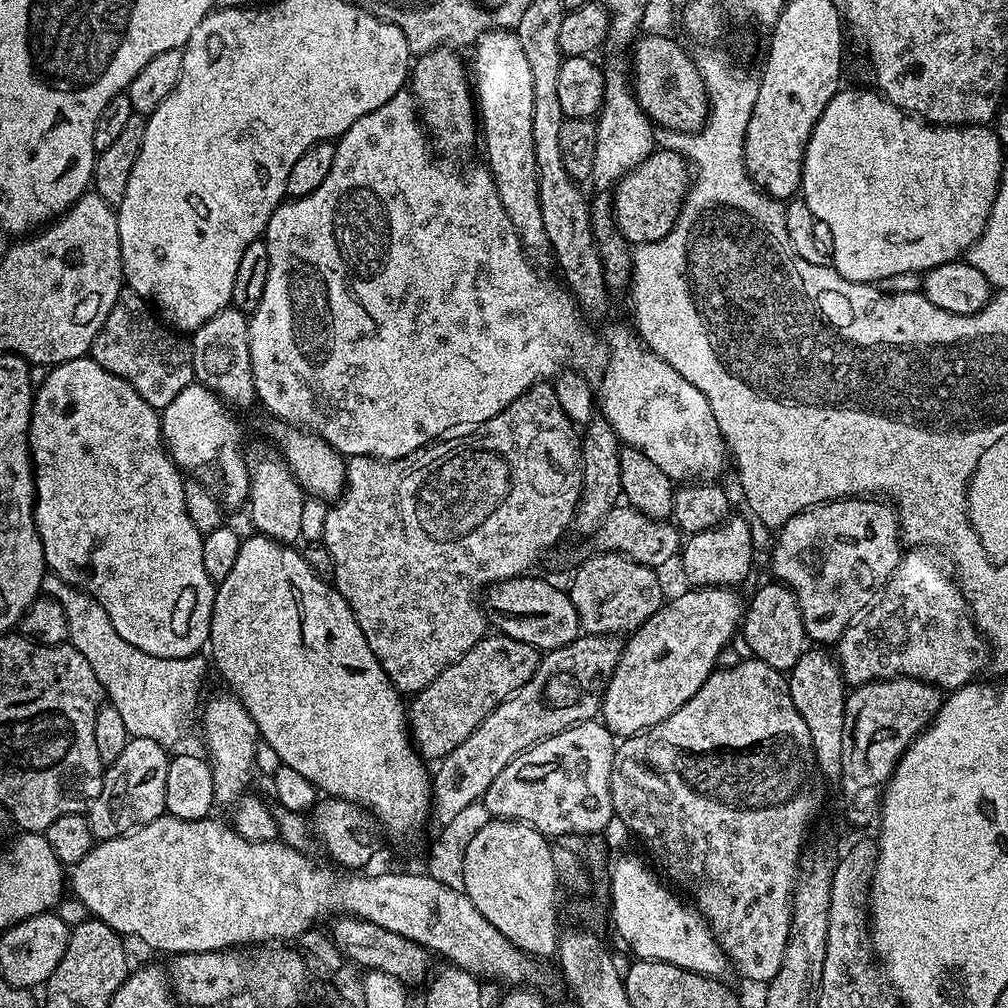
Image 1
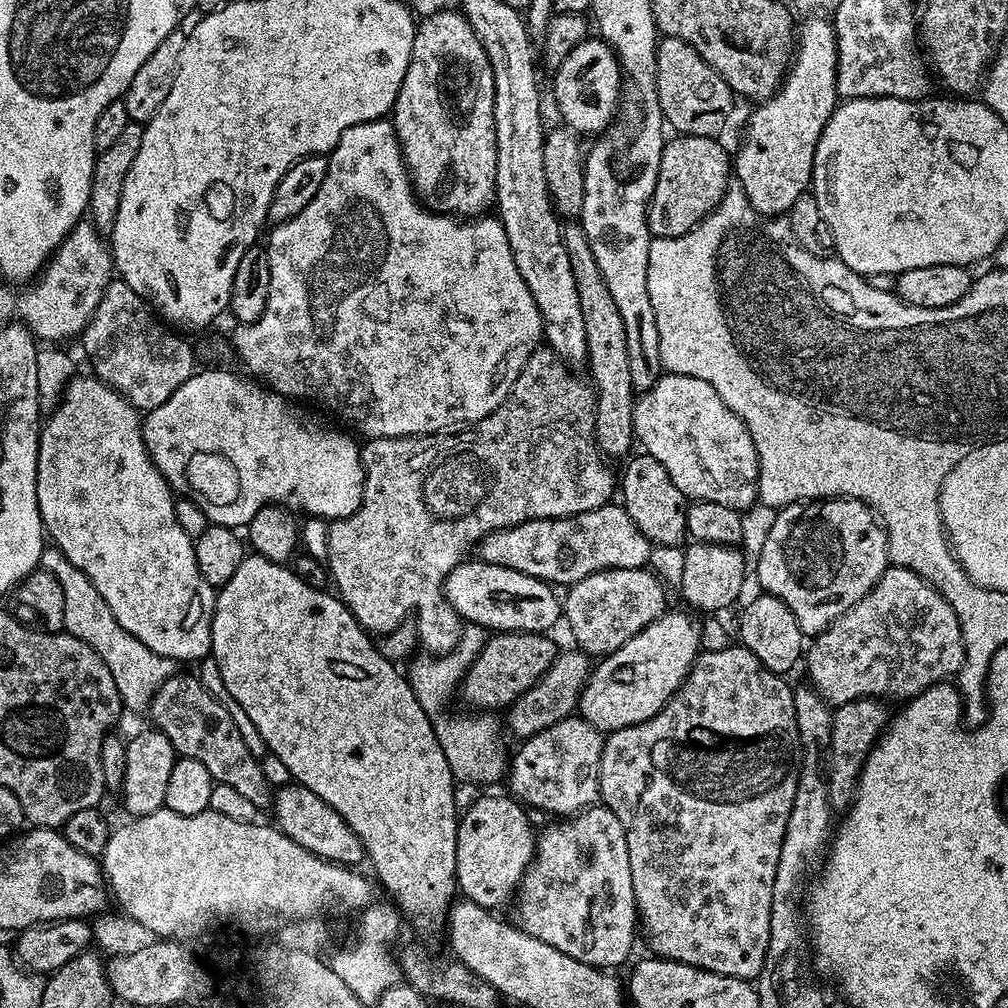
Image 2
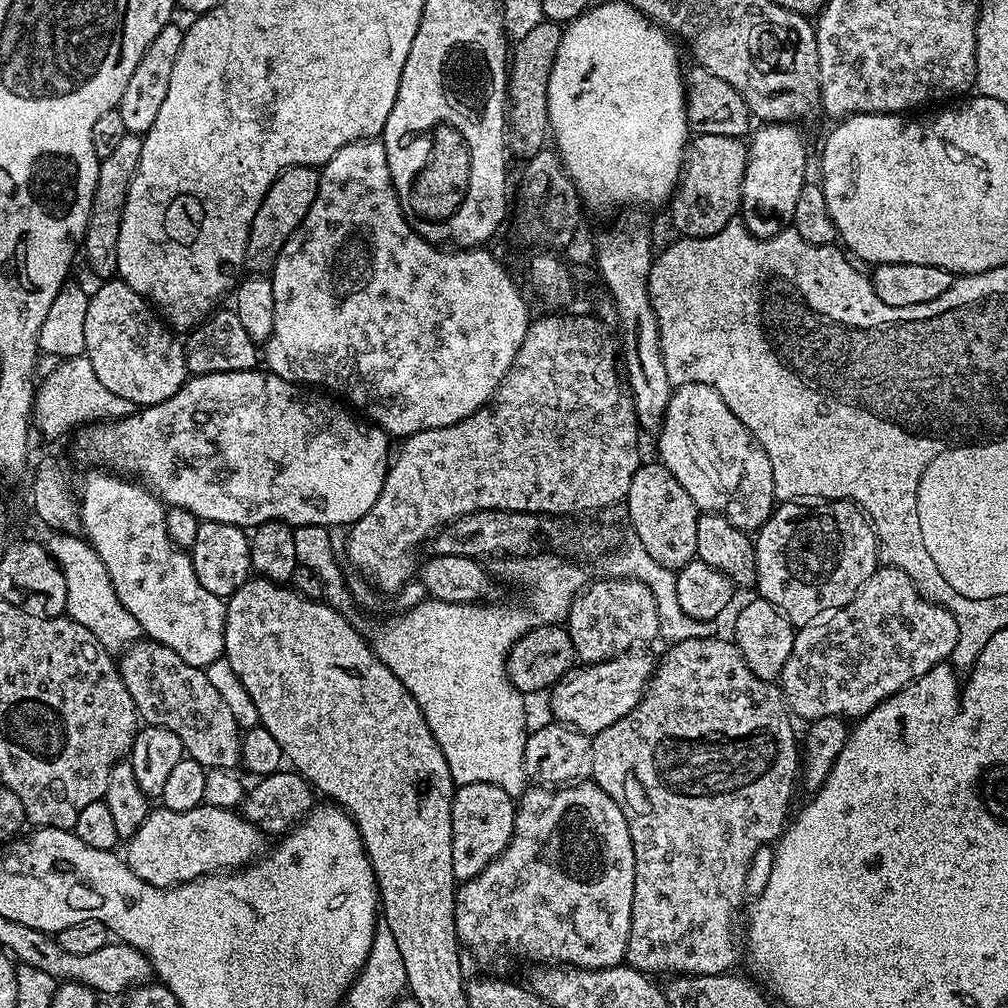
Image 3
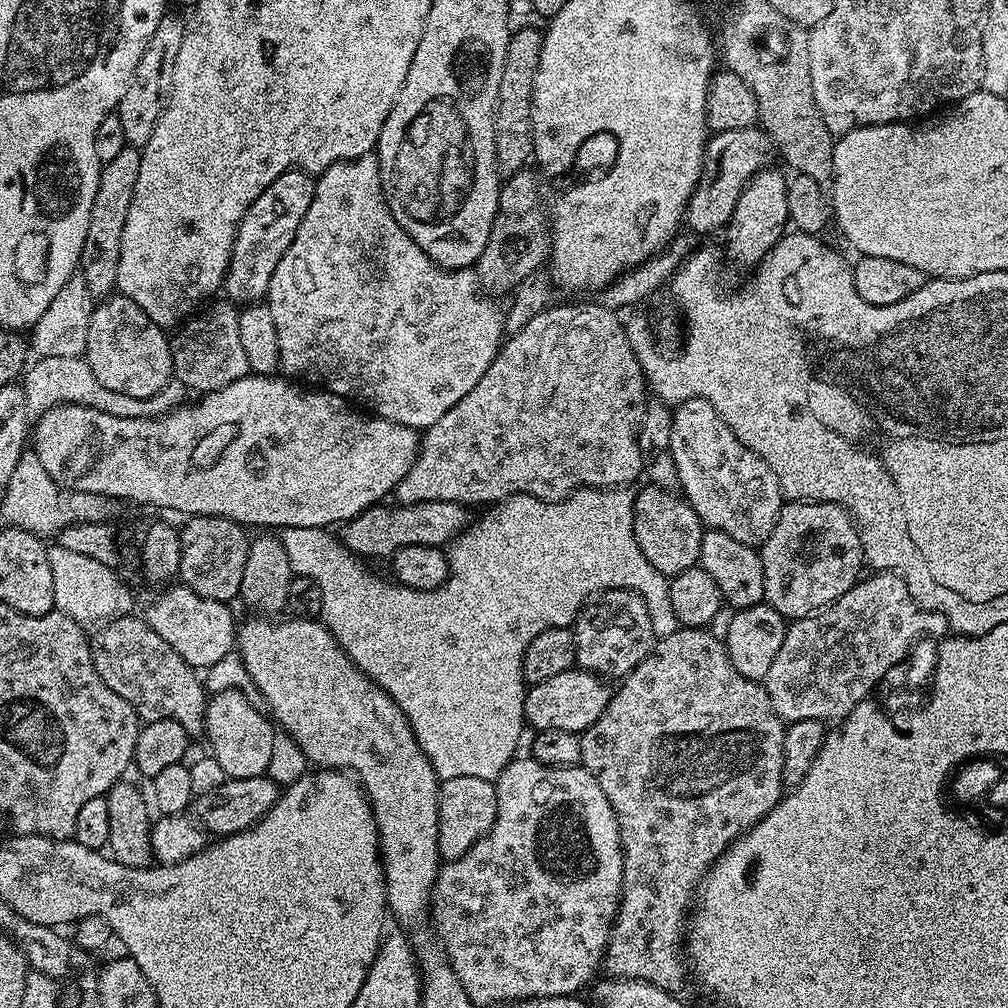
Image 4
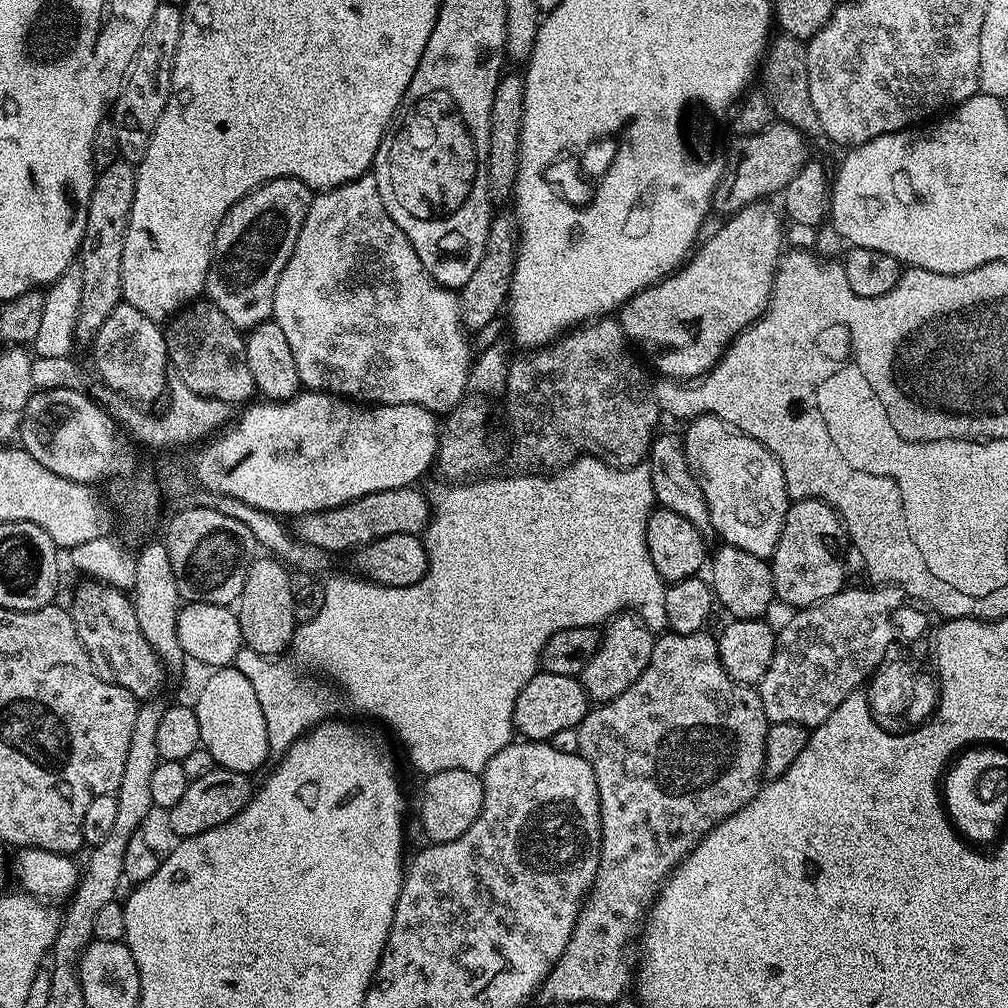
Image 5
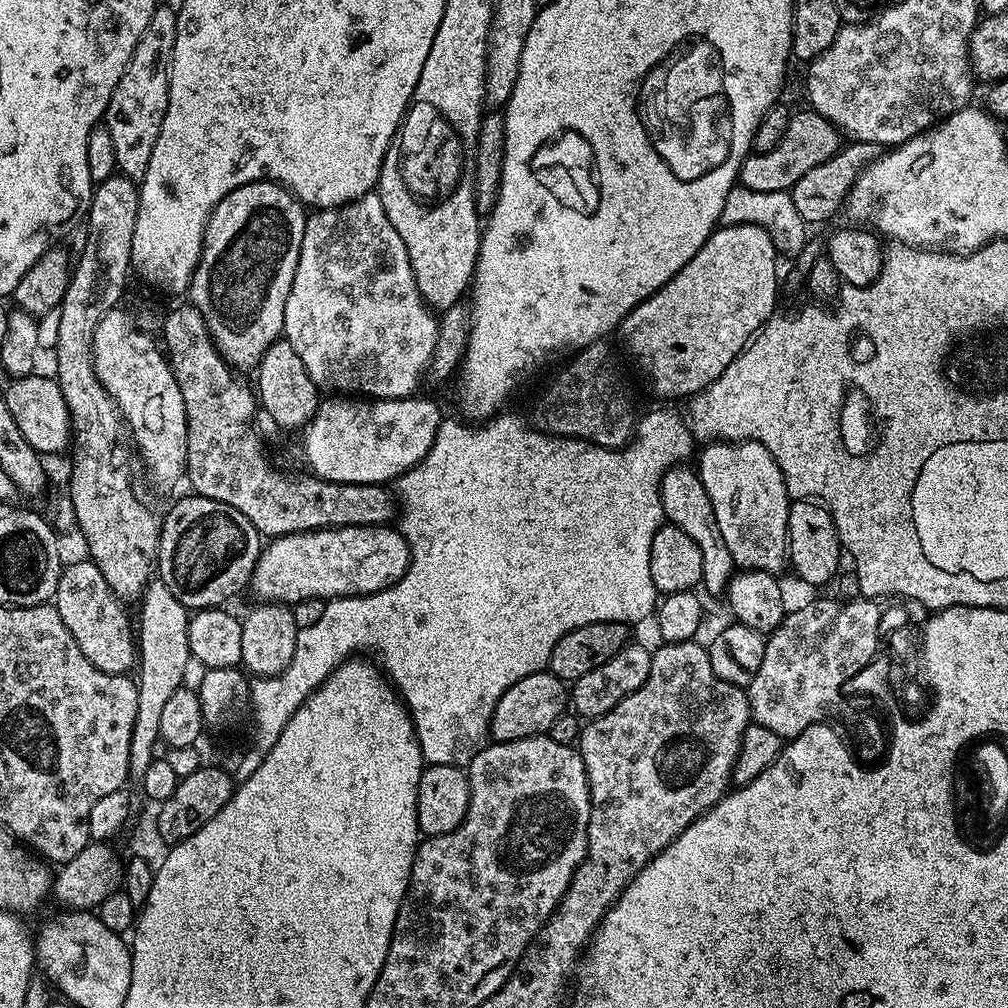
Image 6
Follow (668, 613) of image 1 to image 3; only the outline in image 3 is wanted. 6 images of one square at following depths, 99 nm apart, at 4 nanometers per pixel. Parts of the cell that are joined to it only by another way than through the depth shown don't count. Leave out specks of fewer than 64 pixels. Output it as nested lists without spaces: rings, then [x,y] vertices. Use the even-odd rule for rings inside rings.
[[[633,650],[604,660],[601,664],[573,667],[547,693],[551,719],[557,724],[566,724],[569,728],[577,728],[594,737],[606,730],[606,726],[614,726],[618,718],[626,718],[626,714],[630,714],[630,710],[634,710],[634,706],[638,706],[644,697],[644,690],[654,671],[654,660],[644,652],[647,651]]]

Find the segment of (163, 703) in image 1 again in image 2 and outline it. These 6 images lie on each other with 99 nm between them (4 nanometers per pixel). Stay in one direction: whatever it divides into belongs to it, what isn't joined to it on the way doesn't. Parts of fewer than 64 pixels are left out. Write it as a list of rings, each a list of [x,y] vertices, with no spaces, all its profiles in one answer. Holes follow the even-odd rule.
[[[55,546],[45,547],[42,558],[40,559],[40,568],[49,572],[54,578],[58,578],[58,586],[62,586],[62,598],[66,601],[66,610],[64,611],[63,631],[69,632],[74,638],[86,642],[106,662],[106,670],[114,674],[114,686],[118,686],[120,703],[125,709],[132,712],[140,712],[151,705],[158,691],[171,676],[177,675],[177,661],[166,658],[162,654],[154,654],[150,646],[142,646],[134,634],[122,630],[118,626],[118,618],[110,614],[110,606],[106,606],[106,598],[94,590],[94,582],[66,554],[62,554]]]

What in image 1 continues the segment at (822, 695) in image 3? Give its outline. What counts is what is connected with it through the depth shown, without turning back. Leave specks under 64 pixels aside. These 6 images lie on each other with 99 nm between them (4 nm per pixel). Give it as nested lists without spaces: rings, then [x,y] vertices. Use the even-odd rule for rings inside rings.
[[[924,550],[903,553],[894,574],[884,584],[882,595],[842,633],[834,645],[840,673],[849,685],[868,684],[872,680],[889,680],[892,676],[909,676],[934,684],[941,690],[955,690],[973,683],[990,660],[990,649],[968,609],[968,599],[951,575],[948,576]]]

